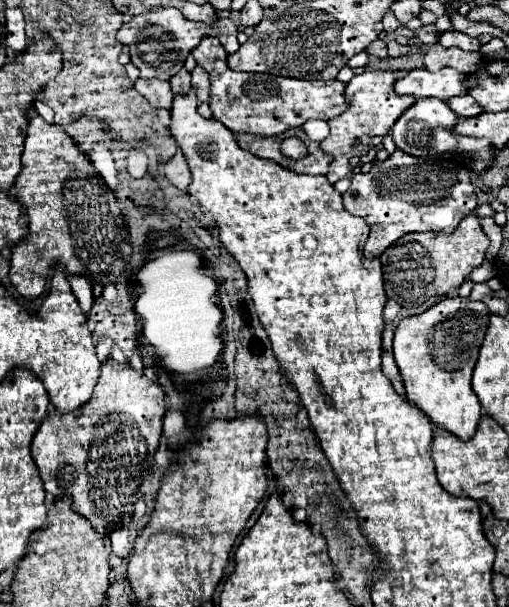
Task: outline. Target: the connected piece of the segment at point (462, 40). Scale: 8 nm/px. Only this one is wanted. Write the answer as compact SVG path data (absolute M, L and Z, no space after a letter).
M444 31L440 35L440 45L442 47L460 47L466 51L478 51L480 49L478 39L466 35L466 33L460 33L460 31Z

